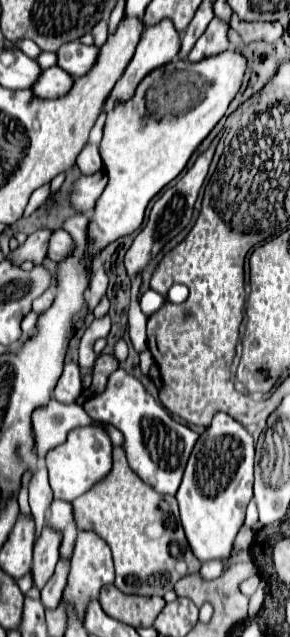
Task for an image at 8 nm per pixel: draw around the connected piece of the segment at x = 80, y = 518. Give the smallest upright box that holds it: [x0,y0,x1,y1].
[72,428,202,596]

